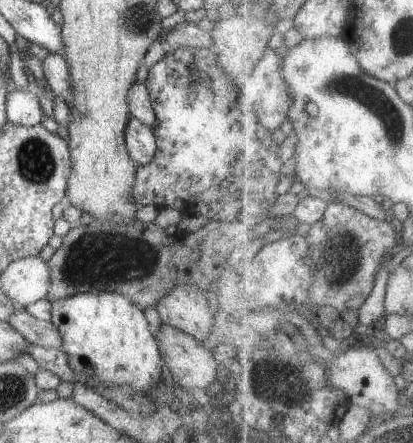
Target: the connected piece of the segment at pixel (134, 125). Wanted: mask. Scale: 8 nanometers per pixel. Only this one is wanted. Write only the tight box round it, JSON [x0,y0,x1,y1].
[125,117,157,166]

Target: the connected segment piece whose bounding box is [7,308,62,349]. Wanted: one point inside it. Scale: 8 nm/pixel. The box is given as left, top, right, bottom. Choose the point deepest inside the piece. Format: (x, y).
(39, 333)

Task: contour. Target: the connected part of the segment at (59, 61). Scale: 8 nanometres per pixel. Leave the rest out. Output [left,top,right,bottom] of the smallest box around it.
[43,52,73,104]

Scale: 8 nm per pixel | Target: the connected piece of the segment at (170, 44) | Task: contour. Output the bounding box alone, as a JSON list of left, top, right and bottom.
[163,22,215,49]

